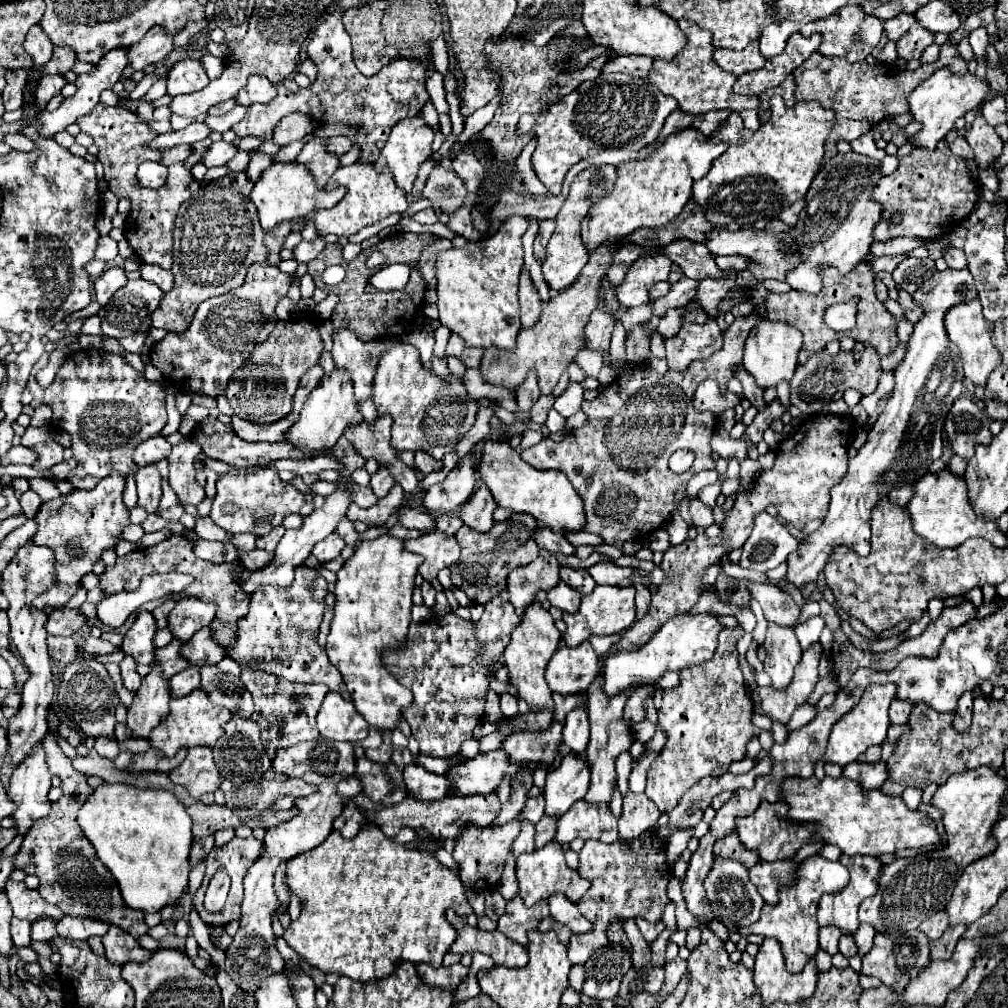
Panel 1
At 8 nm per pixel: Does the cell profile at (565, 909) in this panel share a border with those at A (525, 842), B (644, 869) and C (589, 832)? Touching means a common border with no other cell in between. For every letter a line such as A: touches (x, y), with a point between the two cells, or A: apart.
A: apart
B: touches (585, 918)
C: apart

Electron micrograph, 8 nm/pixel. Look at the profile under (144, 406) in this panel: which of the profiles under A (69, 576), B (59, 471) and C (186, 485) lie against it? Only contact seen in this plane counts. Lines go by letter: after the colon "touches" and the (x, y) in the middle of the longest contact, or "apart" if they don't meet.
A: touches (101, 479)
B: touches (74, 468)
C: apart

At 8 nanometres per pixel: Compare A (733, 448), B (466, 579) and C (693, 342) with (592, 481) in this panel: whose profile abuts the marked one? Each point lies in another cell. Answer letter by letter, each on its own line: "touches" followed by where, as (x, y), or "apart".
A: touches (711, 438)
B: apart
C: touches (686, 366)

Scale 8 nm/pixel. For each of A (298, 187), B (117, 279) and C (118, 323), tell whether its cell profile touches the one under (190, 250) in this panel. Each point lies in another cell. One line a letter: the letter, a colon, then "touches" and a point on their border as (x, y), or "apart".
A: touches (259, 217)
B: apart
C: touches (155, 309)

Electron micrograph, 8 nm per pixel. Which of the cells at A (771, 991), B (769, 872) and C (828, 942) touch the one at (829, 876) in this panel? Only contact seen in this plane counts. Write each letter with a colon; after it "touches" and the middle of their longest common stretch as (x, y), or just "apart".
A: touches (785, 959)
B: touches (783, 885)
C: touches (818, 936)

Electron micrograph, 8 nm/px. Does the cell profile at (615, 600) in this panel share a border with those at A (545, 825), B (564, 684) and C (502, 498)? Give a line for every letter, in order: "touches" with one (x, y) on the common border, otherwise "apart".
A: apart
B: touches (577, 645)
C: apart

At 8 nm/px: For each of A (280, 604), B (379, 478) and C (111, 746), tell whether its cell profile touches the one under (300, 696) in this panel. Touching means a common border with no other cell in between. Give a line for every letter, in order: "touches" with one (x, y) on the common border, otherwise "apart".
A: touches (286, 678)
B: apart
C: apart

